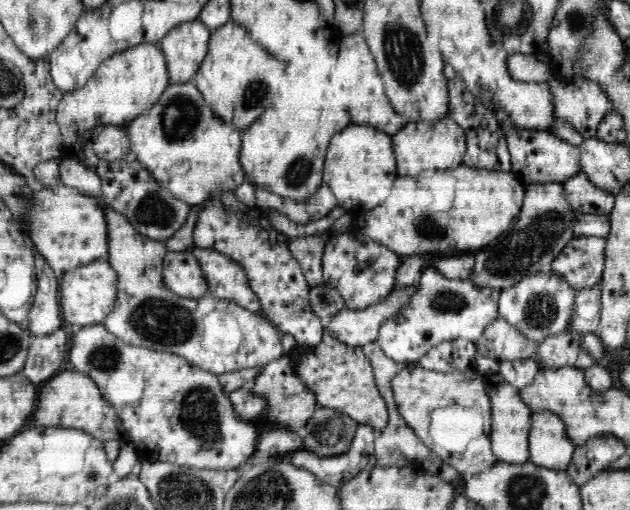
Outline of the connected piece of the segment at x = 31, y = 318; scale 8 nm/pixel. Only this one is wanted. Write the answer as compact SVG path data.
M35 252L34 258L37 289L25 321L26 331L33 338L55 333L62 327L63 321L59 301L59 281L41 254Z

